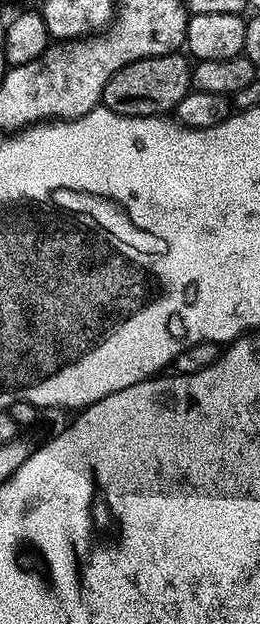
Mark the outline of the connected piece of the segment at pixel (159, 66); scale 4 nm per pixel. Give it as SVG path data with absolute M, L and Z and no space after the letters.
M185 53L152 56L120 68L120 72L116 72L112 80L108 80L102 93L101 105L107 110L128 116L152 116L153 114L166 116L177 111L180 100L184 100L184 96L190 93L191 89L192 62Z

